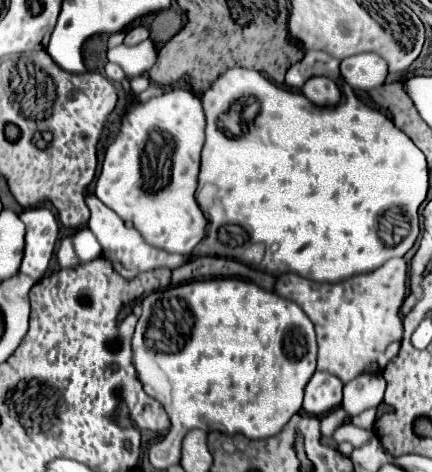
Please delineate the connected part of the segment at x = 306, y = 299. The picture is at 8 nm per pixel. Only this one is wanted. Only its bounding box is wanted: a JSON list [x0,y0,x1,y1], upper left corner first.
[275,258,407,384]

